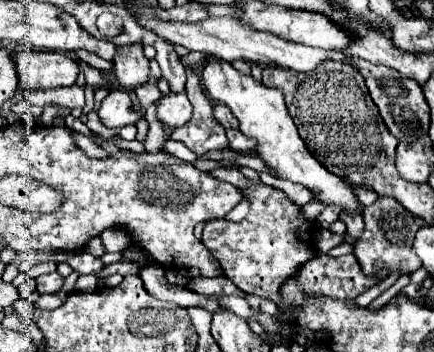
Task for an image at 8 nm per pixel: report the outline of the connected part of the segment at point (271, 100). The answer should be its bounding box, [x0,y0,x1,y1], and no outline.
[201,57,361,215]

